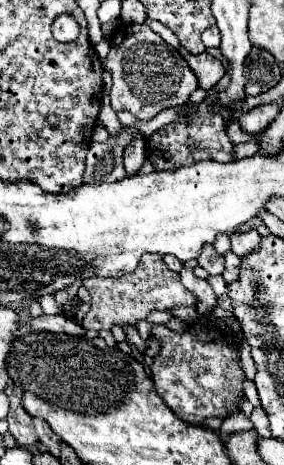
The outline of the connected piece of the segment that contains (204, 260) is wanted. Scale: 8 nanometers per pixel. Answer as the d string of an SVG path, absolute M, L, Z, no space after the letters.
M209 243L201 249L201 255L197 257L197 261L199 261L199 265L201 265L209 275L221 275L223 269L225 269L223 257L221 257L221 255L215 251L215 247L209 245Z

